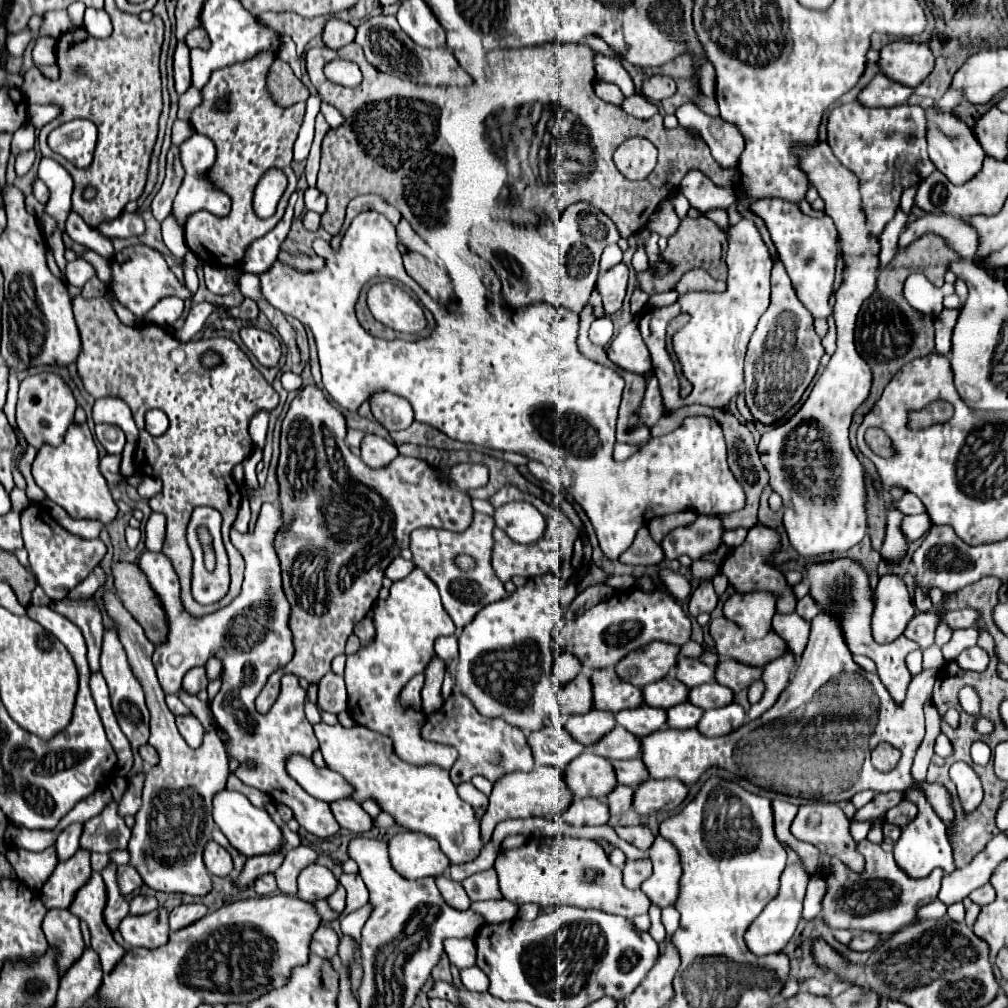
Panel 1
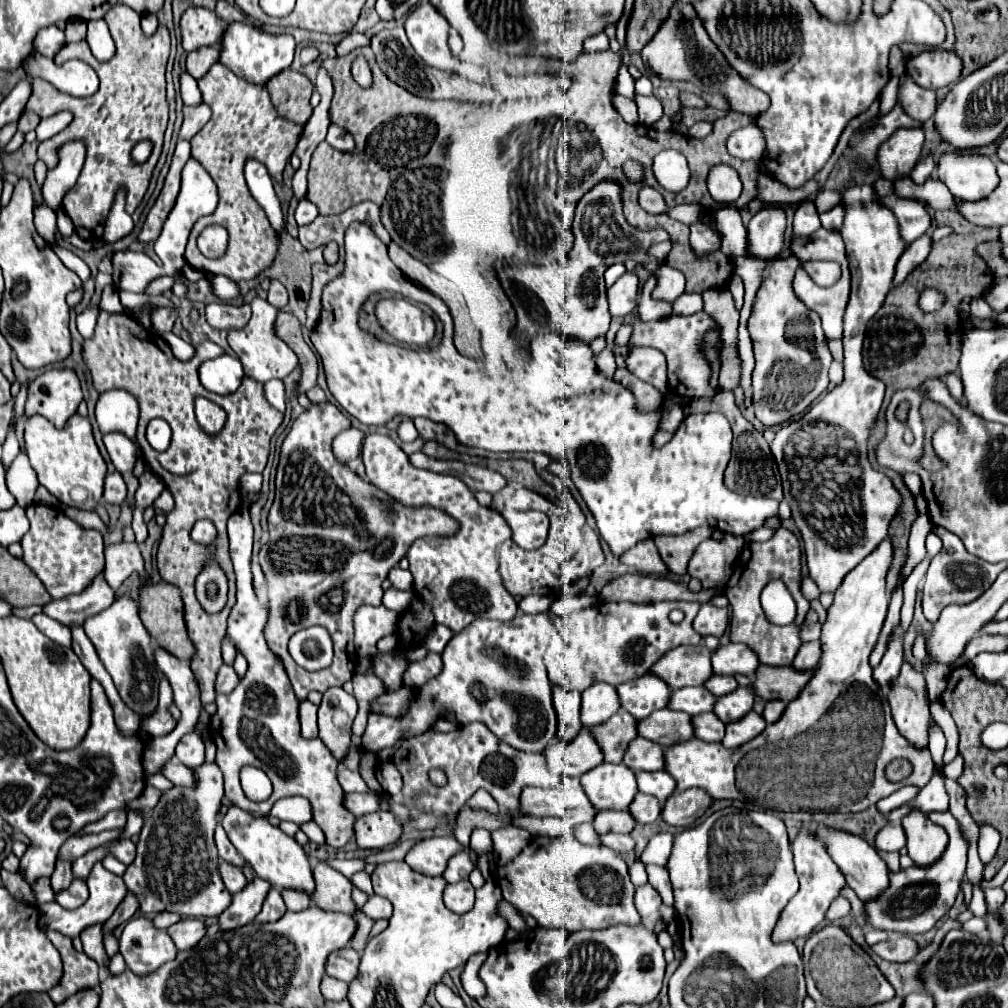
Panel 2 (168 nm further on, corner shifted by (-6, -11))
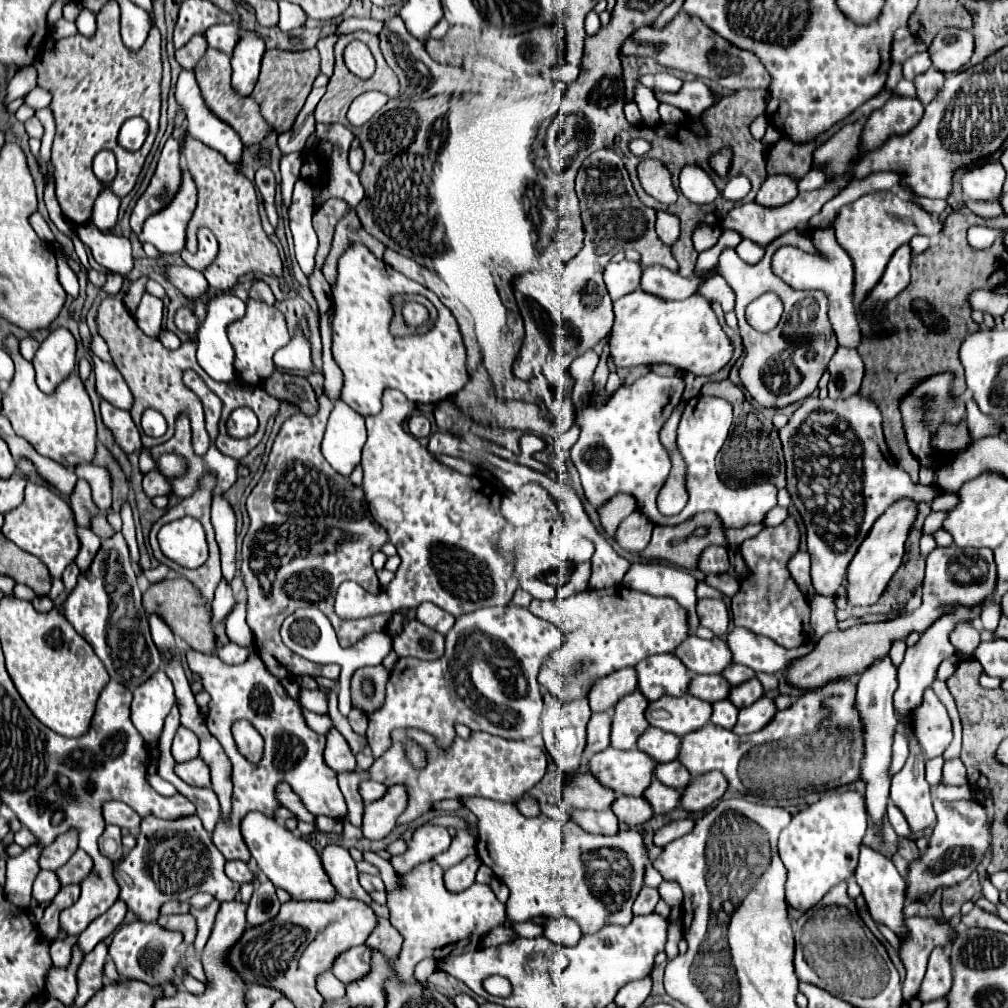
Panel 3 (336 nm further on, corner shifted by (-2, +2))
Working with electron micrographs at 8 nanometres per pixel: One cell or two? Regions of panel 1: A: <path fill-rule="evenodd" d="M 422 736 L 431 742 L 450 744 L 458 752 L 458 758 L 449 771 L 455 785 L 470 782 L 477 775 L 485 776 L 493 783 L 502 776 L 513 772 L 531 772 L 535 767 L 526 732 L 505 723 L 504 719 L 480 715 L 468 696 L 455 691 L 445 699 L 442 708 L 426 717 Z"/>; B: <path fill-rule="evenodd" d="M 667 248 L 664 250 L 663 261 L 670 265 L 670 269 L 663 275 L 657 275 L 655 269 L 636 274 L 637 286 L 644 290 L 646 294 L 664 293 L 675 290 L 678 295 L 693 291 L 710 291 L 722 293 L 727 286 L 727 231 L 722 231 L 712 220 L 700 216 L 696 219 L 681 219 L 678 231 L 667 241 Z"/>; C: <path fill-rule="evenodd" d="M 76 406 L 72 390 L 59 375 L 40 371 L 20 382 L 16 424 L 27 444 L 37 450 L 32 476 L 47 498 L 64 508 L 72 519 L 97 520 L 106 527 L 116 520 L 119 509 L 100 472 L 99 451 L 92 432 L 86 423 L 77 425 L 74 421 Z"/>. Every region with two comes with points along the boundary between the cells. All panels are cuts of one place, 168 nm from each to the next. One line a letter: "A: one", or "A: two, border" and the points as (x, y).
A: one
B: two, border (726, 281), (711, 276), (703, 268), (695, 267), (686, 271), (677, 280), (673, 289)
C: two, border (74, 423), (65, 432), (61, 444), (56, 446), (43, 444), (36, 449)

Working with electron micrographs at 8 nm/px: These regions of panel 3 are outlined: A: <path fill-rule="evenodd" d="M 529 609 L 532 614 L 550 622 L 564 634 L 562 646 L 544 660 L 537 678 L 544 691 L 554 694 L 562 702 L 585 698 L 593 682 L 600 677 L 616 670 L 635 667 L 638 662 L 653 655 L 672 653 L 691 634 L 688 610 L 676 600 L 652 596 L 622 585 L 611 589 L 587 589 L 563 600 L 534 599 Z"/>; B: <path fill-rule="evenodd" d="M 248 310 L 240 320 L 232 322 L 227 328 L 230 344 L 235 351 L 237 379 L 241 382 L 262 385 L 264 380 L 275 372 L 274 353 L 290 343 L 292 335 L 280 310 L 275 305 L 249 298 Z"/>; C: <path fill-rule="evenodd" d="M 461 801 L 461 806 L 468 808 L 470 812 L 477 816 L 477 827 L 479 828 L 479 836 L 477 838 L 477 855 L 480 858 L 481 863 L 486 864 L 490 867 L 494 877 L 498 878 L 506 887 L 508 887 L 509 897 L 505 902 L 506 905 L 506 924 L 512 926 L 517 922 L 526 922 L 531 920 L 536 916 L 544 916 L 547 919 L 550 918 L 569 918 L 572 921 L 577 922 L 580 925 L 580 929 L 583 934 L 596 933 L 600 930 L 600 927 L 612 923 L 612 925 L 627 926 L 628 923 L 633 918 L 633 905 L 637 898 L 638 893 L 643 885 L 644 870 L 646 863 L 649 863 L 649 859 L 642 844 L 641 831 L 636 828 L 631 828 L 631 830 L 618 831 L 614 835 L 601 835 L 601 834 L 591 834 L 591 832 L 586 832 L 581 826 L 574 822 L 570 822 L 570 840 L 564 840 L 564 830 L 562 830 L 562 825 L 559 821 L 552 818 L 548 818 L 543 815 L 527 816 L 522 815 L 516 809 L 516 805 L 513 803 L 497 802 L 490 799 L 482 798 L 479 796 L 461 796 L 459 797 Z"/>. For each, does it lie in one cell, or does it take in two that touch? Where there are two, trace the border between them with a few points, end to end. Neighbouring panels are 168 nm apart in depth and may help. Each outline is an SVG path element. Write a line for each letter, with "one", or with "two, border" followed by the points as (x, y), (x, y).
A: one
B: one
C: one

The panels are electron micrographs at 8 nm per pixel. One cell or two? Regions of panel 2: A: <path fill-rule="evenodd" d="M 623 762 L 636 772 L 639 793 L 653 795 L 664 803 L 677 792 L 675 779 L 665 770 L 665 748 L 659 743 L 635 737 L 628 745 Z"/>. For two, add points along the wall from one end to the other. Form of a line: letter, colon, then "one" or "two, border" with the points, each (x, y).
A: two, border (664, 770), (639, 770), (636, 772)

